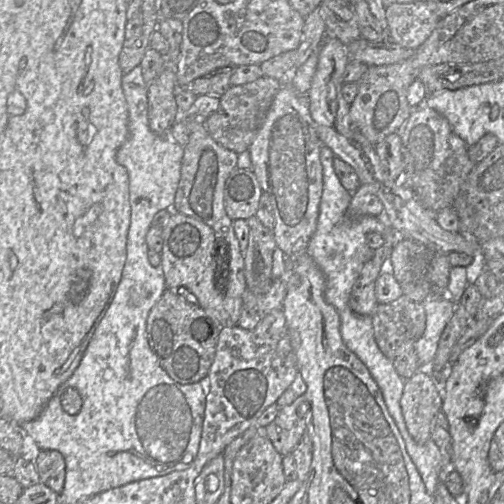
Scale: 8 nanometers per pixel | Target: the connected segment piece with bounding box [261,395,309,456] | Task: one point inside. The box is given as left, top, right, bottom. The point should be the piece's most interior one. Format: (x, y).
(285, 431)

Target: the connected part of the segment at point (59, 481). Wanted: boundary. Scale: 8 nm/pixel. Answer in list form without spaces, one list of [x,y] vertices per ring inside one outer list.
[[[41,450],[35,460],[40,482],[60,495],[65,482],[65,460],[57,450]]]

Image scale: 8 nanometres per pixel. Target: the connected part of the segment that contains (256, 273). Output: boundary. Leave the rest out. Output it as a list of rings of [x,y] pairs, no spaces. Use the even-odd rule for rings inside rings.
[[[255,216],[247,219],[249,239],[244,254],[244,275],[247,290],[255,295],[267,293],[273,283],[272,261],[277,245],[272,230]]]

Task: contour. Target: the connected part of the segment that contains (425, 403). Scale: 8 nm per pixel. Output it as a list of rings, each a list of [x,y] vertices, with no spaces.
[[[432,362],[405,381],[400,400],[402,414],[412,438],[423,444],[431,439],[431,423],[442,408],[442,398],[432,376]]]

